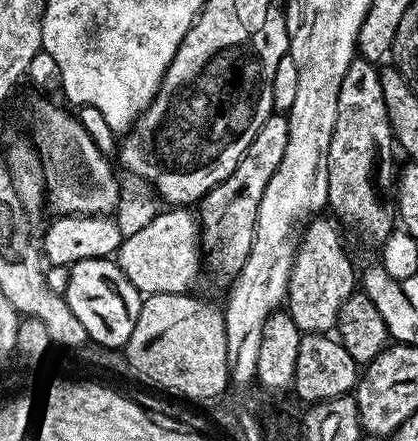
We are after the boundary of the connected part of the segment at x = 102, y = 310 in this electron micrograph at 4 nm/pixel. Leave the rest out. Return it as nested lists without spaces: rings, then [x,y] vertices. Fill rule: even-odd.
[[[88,258],[79,260],[68,267],[69,279],[63,293],[65,302],[79,316],[79,324],[89,333],[90,339],[104,347],[121,348],[131,336],[135,328],[135,320],[139,320],[139,308],[142,295],[123,276],[116,261],[109,258]]]

